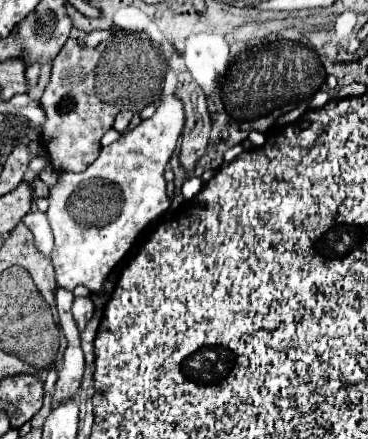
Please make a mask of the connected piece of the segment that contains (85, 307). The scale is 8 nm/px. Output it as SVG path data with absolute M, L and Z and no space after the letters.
M75 298L71 312L73 312L73 318L75 318L79 330L83 330L87 326L87 322L91 320L91 316L93 316L93 302L91 302L91 298Z

